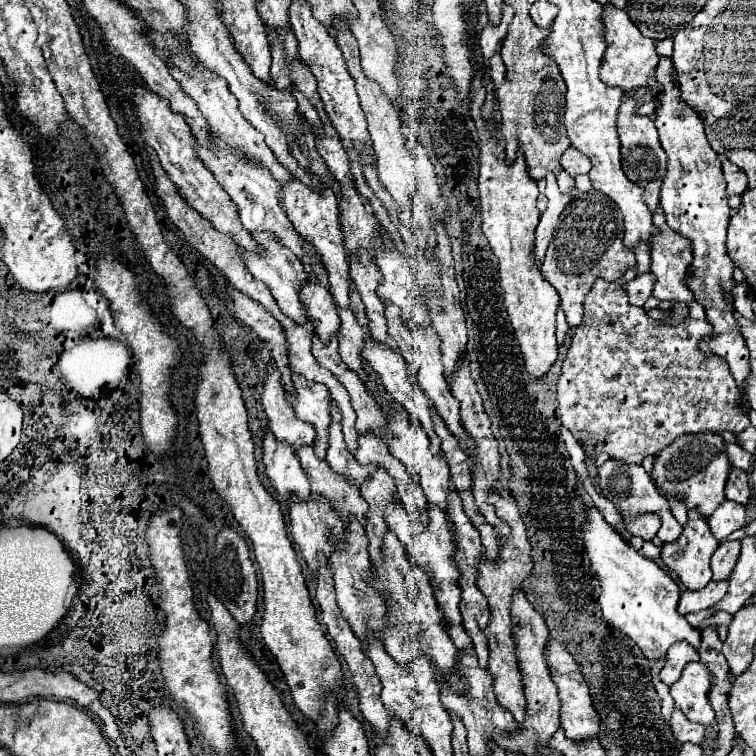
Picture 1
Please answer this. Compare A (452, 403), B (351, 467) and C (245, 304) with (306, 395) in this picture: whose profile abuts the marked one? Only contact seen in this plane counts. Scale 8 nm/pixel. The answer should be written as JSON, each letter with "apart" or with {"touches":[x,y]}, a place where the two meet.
{"A":"apart","B":{"touches":[329,431]},"C":{"touches":[292,383]}}

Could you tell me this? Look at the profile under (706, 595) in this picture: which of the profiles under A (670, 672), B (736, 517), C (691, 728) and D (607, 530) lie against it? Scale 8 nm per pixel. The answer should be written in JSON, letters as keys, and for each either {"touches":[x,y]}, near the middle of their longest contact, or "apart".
{"A":"apart","B":"apart","C":"apart","D":{"touches":[678,605]}}

